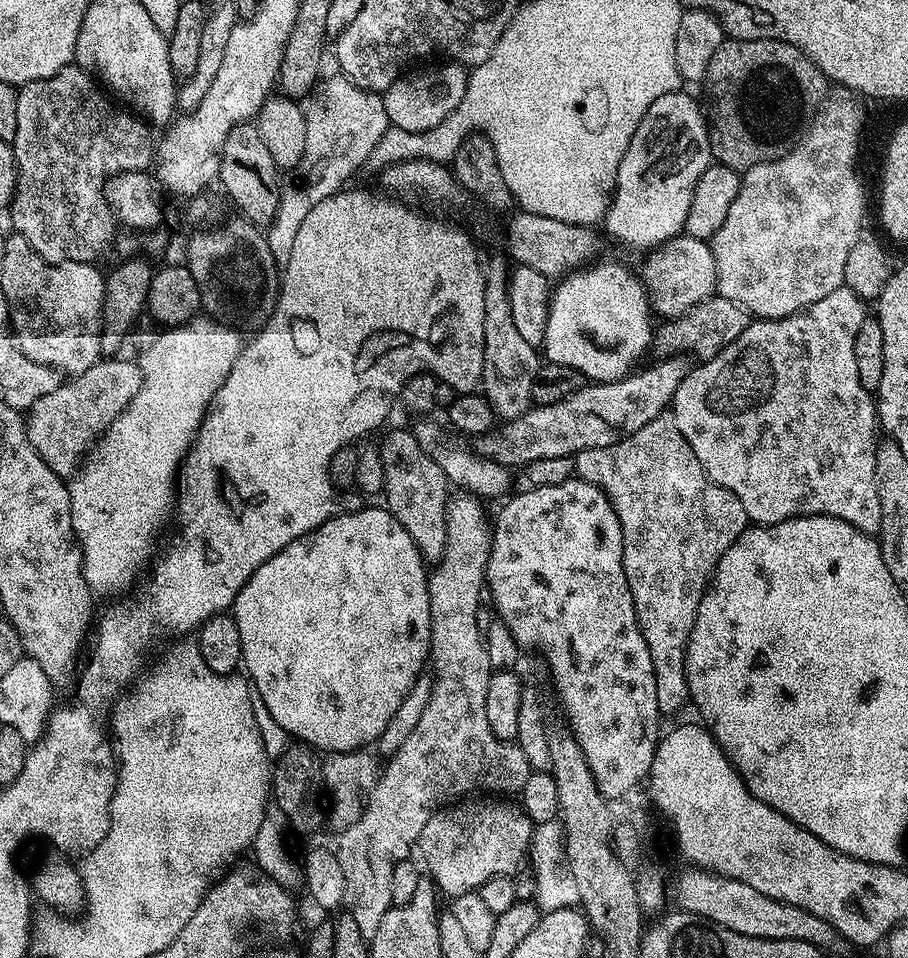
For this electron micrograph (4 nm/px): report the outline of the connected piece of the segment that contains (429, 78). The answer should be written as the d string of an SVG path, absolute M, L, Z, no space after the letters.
M451 62L441 64L444 64L441 68L432 68L421 76L405 75L384 91L384 109L391 127L425 132L442 123L455 110L458 102L462 102L468 85L469 69L465 65Z

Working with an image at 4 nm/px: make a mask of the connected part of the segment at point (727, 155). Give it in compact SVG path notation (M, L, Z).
M725 38L718 46L718 50L714 50L710 66L706 66L702 87L704 87L703 103L706 105L708 137L712 143L715 163L737 170L747 170L771 160L781 160L800 143L812 120L824 107L826 103L824 91L830 88L830 84L822 74L822 70L818 70L818 66L810 62L810 58L806 58L806 54L798 50L798 46L790 46L781 40Z

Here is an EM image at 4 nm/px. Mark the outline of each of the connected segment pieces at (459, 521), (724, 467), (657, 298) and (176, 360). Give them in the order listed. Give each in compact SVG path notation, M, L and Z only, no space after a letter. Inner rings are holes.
M456 494L449 499L448 502L448 513L446 514L446 546L444 547L444 553L442 554L442 558L440 561L435 565L436 569L431 569L429 578L428 578L428 593L430 594L430 626L432 627L432 647L430 649L430 660L431 663L434 665L436 663L436 672L434 671L434 679L432 682L432 693L430 694L430 702L426 702L426 710L422 710L422 719L418 721L418 726L414 726L414 730L410 730L410 738L406 738L406 742L402 742L402 746L398 746L398 750L394 753L391 753L387 757L386 763L383 765L380 779L377 780L376 785L374 786L374 790L371 792L371 794L368 796L367 802L364 804L364 813L361 814L360 820L358 822L354 822L354 826L350 826L346 829L345 832L339 833L338 839L340 839L340 848L337 847L335 849L336 857L338 858L338 862L342 866L342 878L346 878L346 890L344 891L344 903L343 907L346 909L346 915L348 915L350 918L354 918L355 925L358 926L358 930L362 932L364 937L371 938L371 936L376 933L378 930L378 925L382 923L382 918L385 916L385 914L388 913L389 908L393 907L392 899L390 898L390 874L394 874L394 866L398 866L398 862L402 862L403 860L409 859L413 854L411 852L414 852L414 849L417 847L418 841L420 839L420 835L422 834L422 826L426 826L426 822L430 822L430 818L435 812L440 811L441 808L459 801L461 798L467 797L469 794L475 793L472 792L475 790L475 788L485 788L485 793L488 794L508 794L504 792L513 792L513 794L519 793L521 789L524 787L524 783L526 782L526 778L528 777L528 773L530 771L528 767L528 763L526 762L526 754L522 754L522 750L519 748L519 746L514 742L509 742L507 740L500 740L497 738L497 736L494 734L494 730L490 730L490 722L486 722L486 690L488 689L488 683L490 682L490 678L492 677L493 671L494 671L494 661L489 656L488 652L488 645L486 643L486 636L485 633L482 631L482 624L480 628L480 592L481 596L482 593L485 591L486 585L484 583L484 567L488 565L488 550L490 547L490 530L488 525L486 526L484 522L484 508L479 499L475 495L469 495L469 494Z
M842 287L834 290L834 294L826 294L822 302L814 302L809 308L803 308L792 316L781 316L778 320L753 319L749 327L730 342L730 346L726 346L714 358L697 363L672 395L670 415L675 418L682 438L686 438L698 462L702 462L702 470L708 479L730 490L730 494L742 502L742 510L746 510L753 525L777 524L795 516L833 516L842 518L842 522L850 522L850 526L863 532L879 533L882 506L874 478L874 458L878 443L876 402L873 393L867 392L862 382L858 382L858 365L854 363L854 338L866 315L864 308L865 301L857 298L849 288Z
M681 234L651 249L647 256L642 279L657 313L668 312L664 314L672 318L681 316L716 292L716 267L709 241Z
M197 318L188 324L181 324L179 328L161 332L164 333L157 338L156 345L144 357L139 357L140 372L144 375L140 393L96 441L90 458L83 461L68 490L84 577L88 589L97 597L127 593L137 583L136 575L140 571L143 573L153 559L152 547L156 544L156 535L163 530L167 520L169 523L174 512L174 489L178 484L180 465L184 463L196 432L204 421L208 403L222 386L226 374L230 374L242 347L242 339L235 327L225 326L211 318Z

